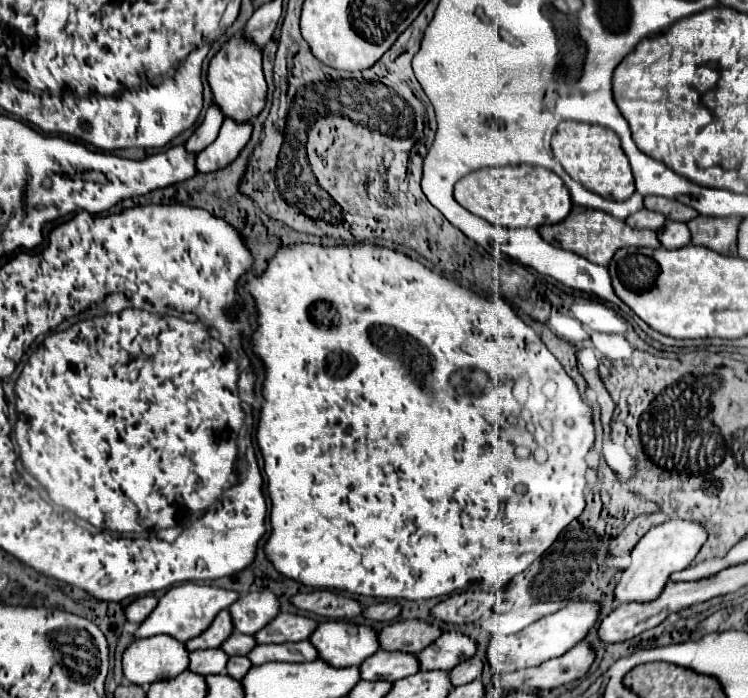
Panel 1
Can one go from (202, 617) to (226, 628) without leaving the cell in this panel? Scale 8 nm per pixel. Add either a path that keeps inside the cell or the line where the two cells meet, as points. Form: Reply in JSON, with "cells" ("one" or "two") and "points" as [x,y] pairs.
{"cells":"two","points":[[185,643],[205,632],[213,623],[213,620],[216,620],[219,612],[229,609]]}

